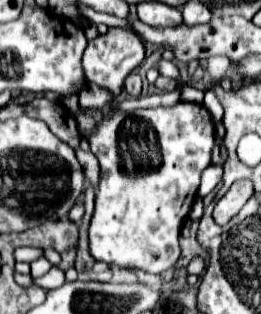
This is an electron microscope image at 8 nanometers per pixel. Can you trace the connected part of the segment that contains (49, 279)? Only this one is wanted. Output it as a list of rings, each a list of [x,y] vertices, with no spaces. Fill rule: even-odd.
[[[52,266],[44,276],[40,276],[40,278],[32,278],[32,284],[34,286],[40,286],[40,288],[44,288],[44,290],[52,290],[52,288],[58,288],[58,286],[62,286],[66,280],[64,280],[64,272],[60,270],[60,268],[56,268],[56,266]]]

